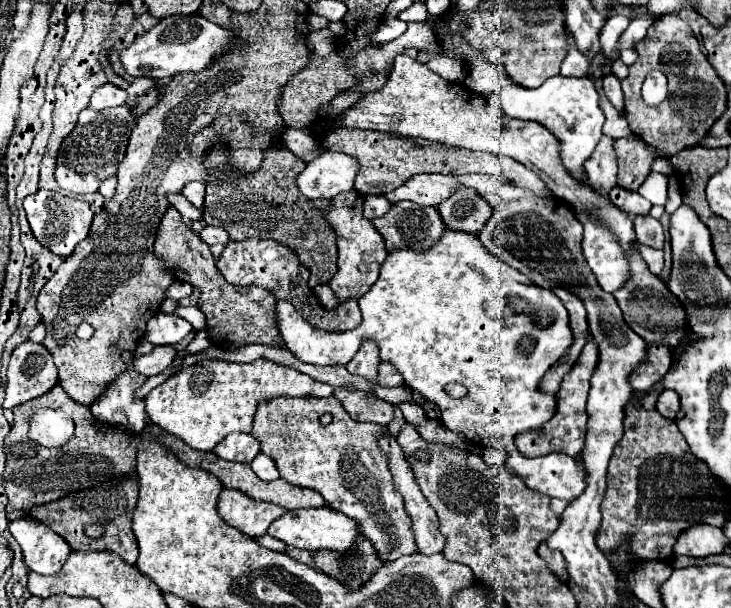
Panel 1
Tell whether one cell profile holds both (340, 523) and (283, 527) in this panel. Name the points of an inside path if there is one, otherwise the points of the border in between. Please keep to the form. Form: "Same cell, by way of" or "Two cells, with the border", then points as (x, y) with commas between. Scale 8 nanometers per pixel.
Same cell, by way of (312, 526)

